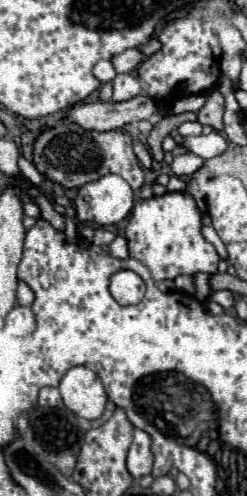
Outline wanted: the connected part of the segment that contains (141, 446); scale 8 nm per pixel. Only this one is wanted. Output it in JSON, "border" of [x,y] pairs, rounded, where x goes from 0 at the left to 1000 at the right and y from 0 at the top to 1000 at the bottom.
{"border":[[[543,865],[543,889],[510,925],[518,954],[543,966],[567,966],[615,950],[615,913],[607,913],[607,881],[575,865]]]}

